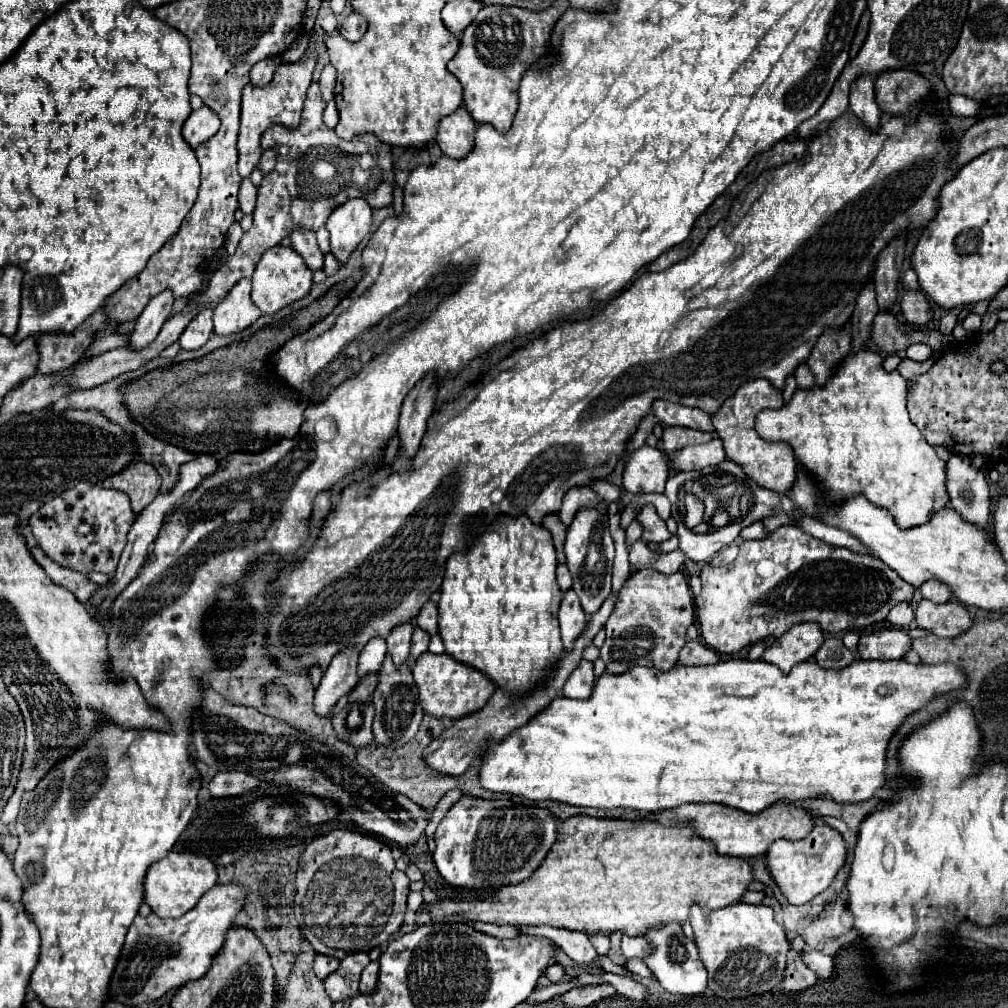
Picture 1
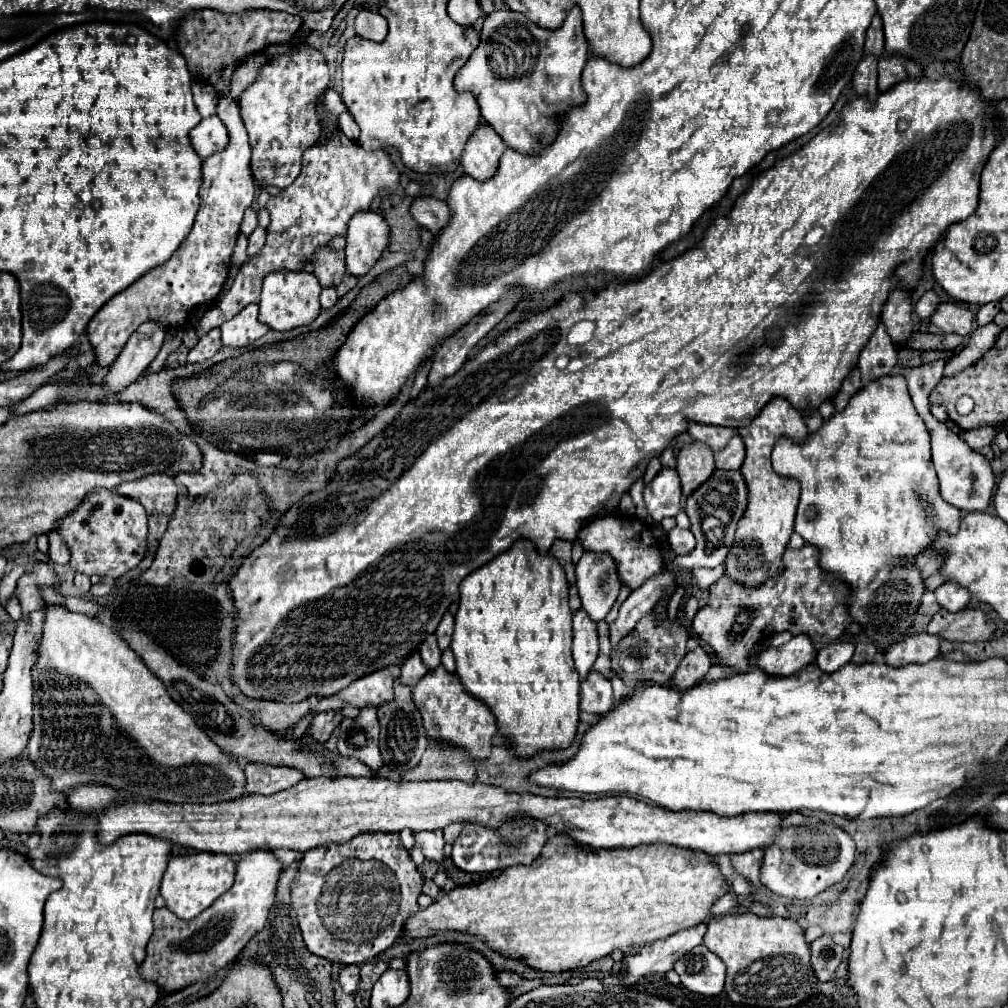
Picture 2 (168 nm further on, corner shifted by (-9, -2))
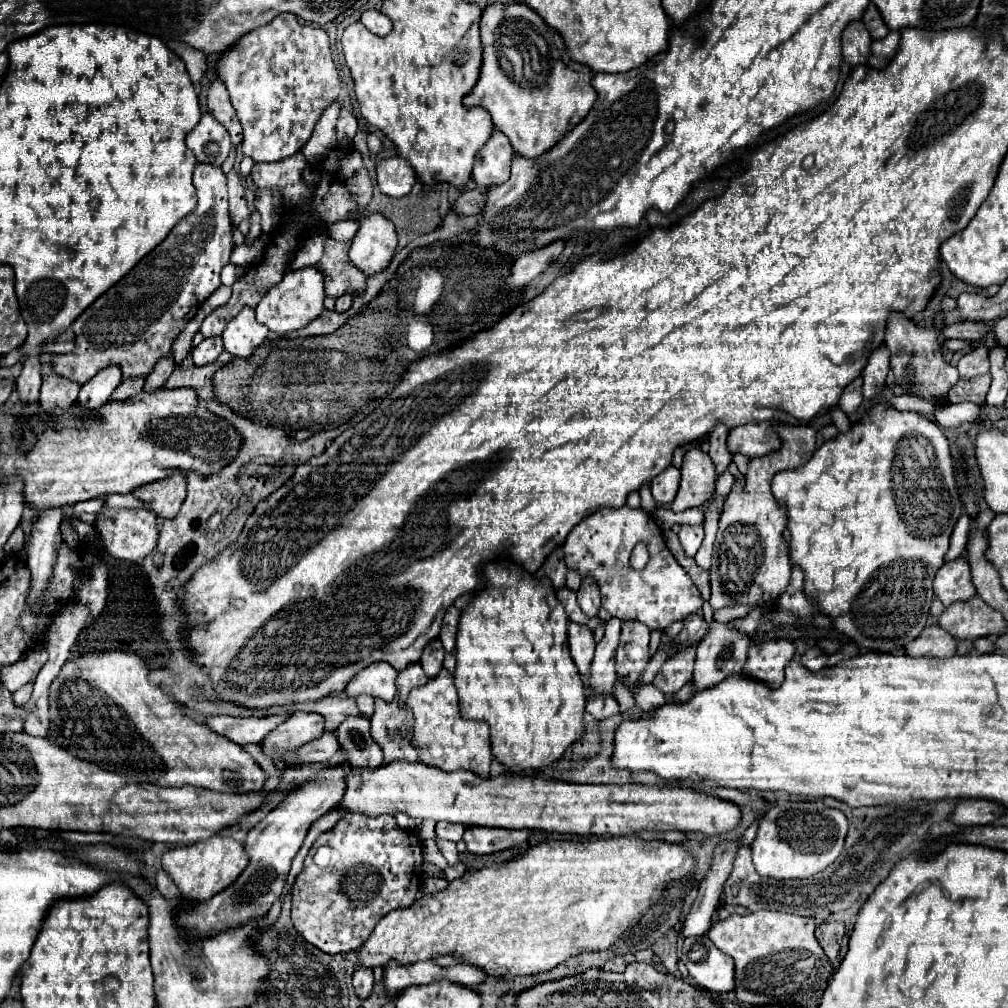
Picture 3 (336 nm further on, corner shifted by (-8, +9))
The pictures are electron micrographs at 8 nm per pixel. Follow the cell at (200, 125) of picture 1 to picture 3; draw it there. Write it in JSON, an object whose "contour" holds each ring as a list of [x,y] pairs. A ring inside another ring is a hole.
{"contour":[[[209,112],[201,116],[199,124],[187,134],[185,142],[187,148],[193,150],[193,154],[197,156],[197,162],[211,164],[223,164],[231,146],[227,128],[221,122],[217,122]]]}

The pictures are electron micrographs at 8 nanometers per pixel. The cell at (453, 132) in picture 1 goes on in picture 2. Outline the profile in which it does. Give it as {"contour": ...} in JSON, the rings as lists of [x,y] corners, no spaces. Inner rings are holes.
{"contour":[[[488,125],[478,127],[476,133],[468,139],[462,155],[464,173],[482,183],[492,179],[504,149],[506,149],[504,141],[492,127]]]}

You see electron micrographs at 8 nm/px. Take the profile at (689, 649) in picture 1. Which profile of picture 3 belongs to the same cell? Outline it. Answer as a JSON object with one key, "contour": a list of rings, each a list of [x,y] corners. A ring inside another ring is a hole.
{"contour":[[[695,644],[685,646],[675,656],[665,660],[661,670],[657,672],[653,684],[667,696],[679,692],[691,678],[695,666]]]}

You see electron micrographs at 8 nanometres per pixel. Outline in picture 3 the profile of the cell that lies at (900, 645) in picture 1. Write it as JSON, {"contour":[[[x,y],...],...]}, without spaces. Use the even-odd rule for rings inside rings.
{"contour":[[[939,626],[923,628],[923,632],[915,640],[911,640],[903,646],[905,654],[911,654],[911,656],[937,656],[937,658],[953,656],[955,648],[957,648],[957,638],[953,638],[951,634],[947,634]]]}

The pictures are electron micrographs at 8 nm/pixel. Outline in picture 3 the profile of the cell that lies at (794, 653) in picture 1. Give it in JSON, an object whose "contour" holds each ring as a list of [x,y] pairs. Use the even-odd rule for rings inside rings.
{"contour":[[[767,640],[767,642],[755,642],[749,648],[745,674],[757,680],[763,680],[765,684],[779,686],[783,682],[783,670],[785,664],[795,656],[797,648],[791,640]]]}

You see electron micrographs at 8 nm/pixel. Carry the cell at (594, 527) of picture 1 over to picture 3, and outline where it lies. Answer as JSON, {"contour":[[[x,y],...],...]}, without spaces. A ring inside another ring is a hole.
{"contour":[[[591,576],[583,578],[579,592],[577,592],[577,600],[579,600],[579,606],[587,618],[597,616],[597,612],[601,608],[601,594],[599,594],[599,584]]]}

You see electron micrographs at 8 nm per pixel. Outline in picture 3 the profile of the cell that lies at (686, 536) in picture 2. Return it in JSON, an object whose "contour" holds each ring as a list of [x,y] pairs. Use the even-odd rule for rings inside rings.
{"contour":[[[681,526],[679,530],[679,542],[683,546],[683,550],[687,552],[687,556],[695,556],[695,552],[699,550],[701,542],[703,542],[703,526]]]}

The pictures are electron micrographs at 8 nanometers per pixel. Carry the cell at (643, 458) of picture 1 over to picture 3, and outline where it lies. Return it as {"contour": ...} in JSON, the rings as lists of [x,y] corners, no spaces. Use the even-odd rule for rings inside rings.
{"contour":[[[667,466],[659,476],[655,476],[651,480],[653,498],[659,504],[671,504],[677,494],[677,488],[679,488],[679,478],[681,478],[679,470],[675,466]]]}

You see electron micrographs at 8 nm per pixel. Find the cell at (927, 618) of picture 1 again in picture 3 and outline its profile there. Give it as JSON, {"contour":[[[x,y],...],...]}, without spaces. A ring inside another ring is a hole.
{"contour":[[[973,596],[967,602],[951,604],[937,622],[957,640],[975,640],[979,636],[999,634],[1007,626],[1003,614],[987,606],[979,596]]]}

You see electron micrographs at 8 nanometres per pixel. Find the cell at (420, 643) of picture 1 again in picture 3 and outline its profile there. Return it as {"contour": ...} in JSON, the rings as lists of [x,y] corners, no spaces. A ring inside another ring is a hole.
{"contour":[[[439,638],[431,640],[431,642],[425,646],[425,650],[423,650],[423,654],[421,654],[421,666],[423,666],[423,670],[425,670],[425,674],[427,674],[429,678],[439,672],[441,664],[443,664],[443,656],[445,656],[445,650],[443,650]]]}

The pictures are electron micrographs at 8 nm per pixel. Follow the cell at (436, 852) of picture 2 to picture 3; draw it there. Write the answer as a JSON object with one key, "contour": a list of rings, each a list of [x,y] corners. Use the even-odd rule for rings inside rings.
{"contour":[[[435,838],[435,842],[437,842],[441,854],[447,858],[449,866],[457,864],[457,856],[459,856],[459,852],[457,852],[457,848],[455,848],[455,842],[451,842],[451,840],[441,840],[441,838]]]}

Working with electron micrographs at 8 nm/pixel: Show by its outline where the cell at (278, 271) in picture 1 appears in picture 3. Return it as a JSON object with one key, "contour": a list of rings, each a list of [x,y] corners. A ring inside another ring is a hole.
{"contour":[[[315,266],[291,270],[291,272],[287,272],[283,276],[281,282],[273,284],[267,290],[267,296],[261,298],[261,302],[255,308],[257,320],[261,324],[265,324],[269,330],[277,332],[277,334],[299,330],[299,328],[303,328],[307,322],[311,322],[313,318],[317,318],[323,312],[323,298],[325,298],[323,276]]]}

